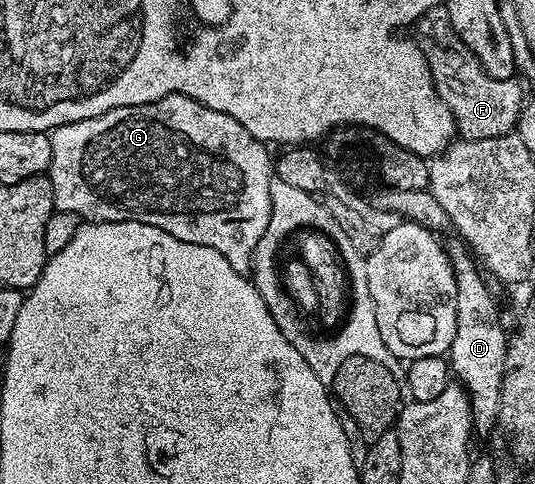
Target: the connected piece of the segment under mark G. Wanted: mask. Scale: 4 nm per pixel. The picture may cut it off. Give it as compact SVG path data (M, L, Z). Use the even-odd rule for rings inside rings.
M173 93L152 103L116 107L99 117L80 119L71 125L58 125L53 129L50 133L52 163L48 176L52 183L55 210L72 212L83 222L148 223L168 231L168 235L176 235L176 239L184 239L184 243L200 243L220 251L234 269L241 270L242 264L251 260L248 251L258 249L256 237L264 235L269 223L268 203L272 203L272 157L270 159L270 153L266 150L269 148L256 140L236 119L232 119L232 115L224 115L224 111L212 111L201 105L196 115L180 119L180 111L174 111L176 101L180 103L182 99L178 99L178 93ZM168 145L176 145L178 149L196 147L198 157L178 163L176 157L172 159L172 155L168 155Z

